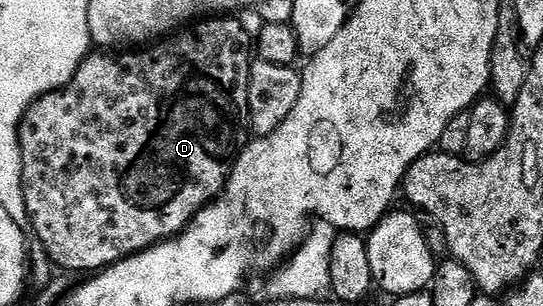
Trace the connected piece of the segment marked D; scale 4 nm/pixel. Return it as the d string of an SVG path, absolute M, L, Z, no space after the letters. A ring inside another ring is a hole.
M209 16L204 20L198 21L192 28L182 29L180 32L174 33L172 36L150 45L148 48L137 48L132 52L121 52L118 53L121 54L118 58L112 58L109 54L112 53L90 52L79 64L79 68L75 72L75 76L72 80L67 83L62 90L53 90L50 94L44 94L42 98L30 104L27 108L27 112L23 116L23 120L17 126L17 131L19 132L19 152L21 153L21 163L23 164L21 191L25 197L25 207L29 213L29 222L31 223L31 227L33 226L34 232L37 233L38 240L42 242L38 243L43 247L45 253L48 254L50 263L52 263L54 267L62 266L65 270L89 270L85 272L100 272L107 266L113 266L116 262L122 262L124 258L130 258L132 254L137 254L140 250L145 250L149 246L155 246L157 243L165 241L166 238L172 238L173 235L181 233L181 231L188 226L193 217L195 217L204 206L208 206L210 201L216 199L217 195L224 190L225 182L229 178L229 173L233 170L234 162L236 162L242 150L244 150L247 145L245 130L247 134L247 123L249 121L249 101L247 100L247 92L249 91L249 67L251 65L251 36L243 28L240 17Z

